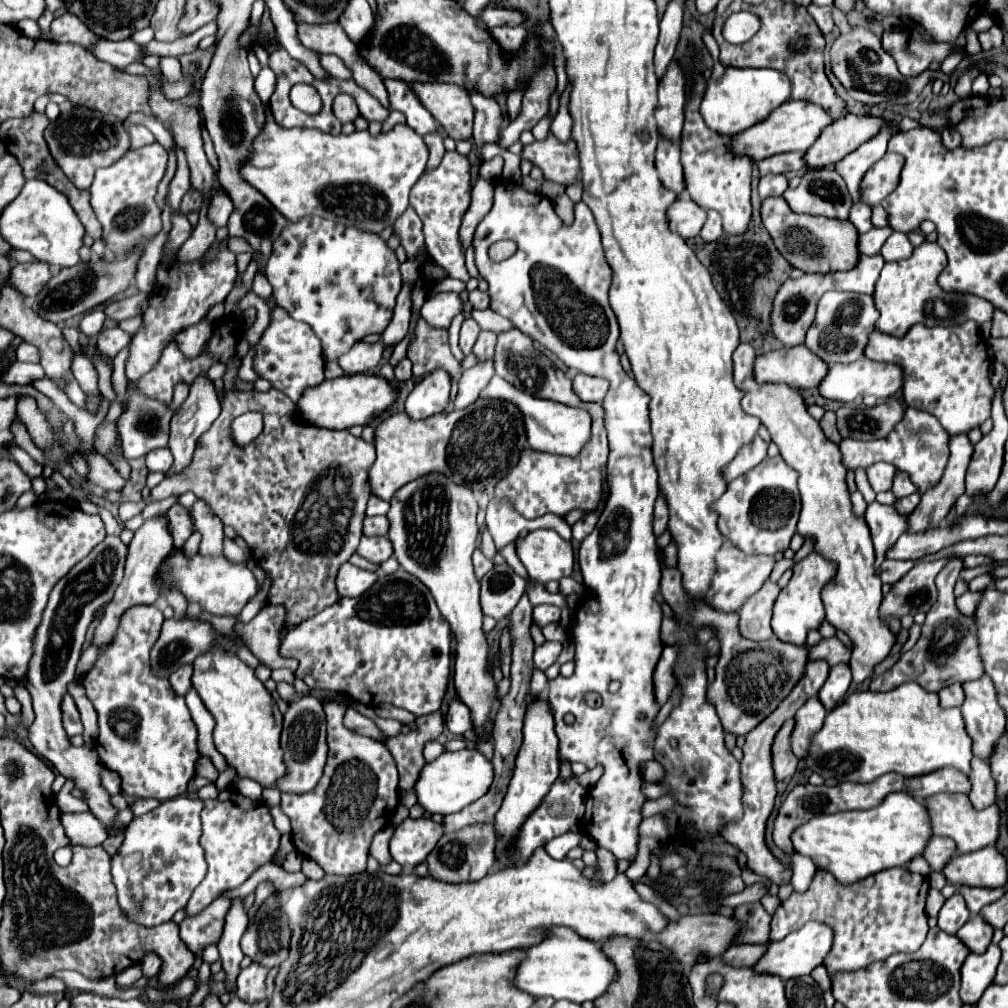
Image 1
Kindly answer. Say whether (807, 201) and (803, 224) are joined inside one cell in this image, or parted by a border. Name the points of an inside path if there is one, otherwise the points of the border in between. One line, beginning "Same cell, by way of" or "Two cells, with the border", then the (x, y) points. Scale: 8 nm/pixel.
Two cells, with the border (783, 196), (783, 198), (786, 200), (786, 203), (788, 203), (788, 205), (796, 213), (824, 216), (834, 219), (849, 219)

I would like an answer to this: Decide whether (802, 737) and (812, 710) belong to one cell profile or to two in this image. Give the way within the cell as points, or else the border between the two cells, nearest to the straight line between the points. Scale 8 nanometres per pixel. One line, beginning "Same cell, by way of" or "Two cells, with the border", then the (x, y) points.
Same cell, by way of (803, 721)

